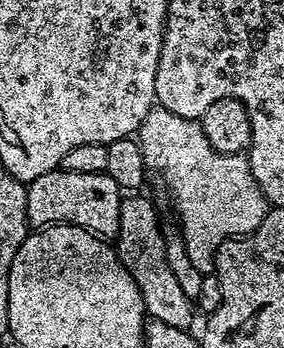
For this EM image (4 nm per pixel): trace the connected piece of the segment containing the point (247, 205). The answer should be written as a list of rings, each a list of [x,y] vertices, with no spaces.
[[[157,105],[151,107],[144,117],[137,129],[136,138],[142,148],[142,159],[146,163],[147,172],[154,174],[155,171],[166,182],[166,187],[174,198],[178,223],[182,226],[181,245],[188,253],[188,261],[192,261],[192,265],[196,265],[196,269],[203,273],[213,272],[218,246],[225,239],[251,235],[268,210],[264,193],[252,177],[249,158],[245,154],[229,155],[212,149],[212,145],[208,145],[208,137],[204,137],[204,129],[199,120],[185,119]]]

